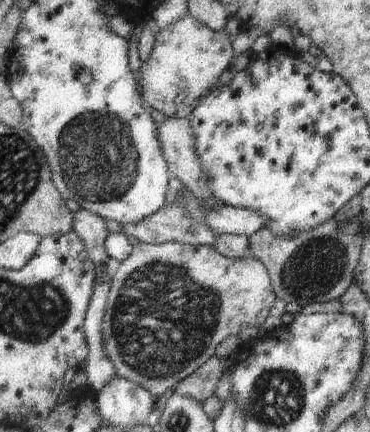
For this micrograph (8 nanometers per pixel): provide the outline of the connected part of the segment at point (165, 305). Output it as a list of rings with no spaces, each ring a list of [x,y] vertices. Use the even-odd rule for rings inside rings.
[[[138,242],[133,246],[132,255],[120,264],[118,271],[112,278],[111,292],[109,293],[107,308],[103,321],[104,345],[108,358],[110,358],[117,369],[117,375],[120,378],[137,383],[139,386],[145,387],[151,391],[151,394],[161,402],[163,401],[164,392],[173,392],[174,388],[179,385],[183,379],[190,377],[204,365],[214,353],[216,347],[230,335],[238,335],[242,329],[248,327],[261,328],[264,324],[270,321],[270,311],[274,307],[277,293],[271,280],[271,274],[268,268],[256,257],[244,257],[232,259],[222,255],[214,246],[195,246],[182,242],[166,242],[161,244],[151,244],[146,242]]]

